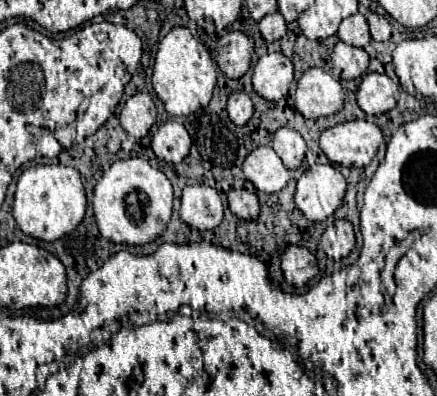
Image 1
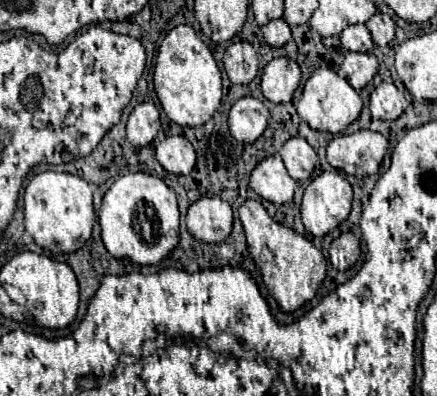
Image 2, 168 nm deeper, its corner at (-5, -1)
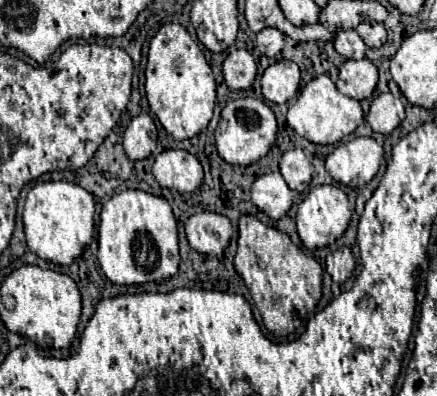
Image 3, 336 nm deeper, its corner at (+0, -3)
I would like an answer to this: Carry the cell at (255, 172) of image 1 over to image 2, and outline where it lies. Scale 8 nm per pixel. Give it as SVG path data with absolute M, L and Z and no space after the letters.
M275 154L257 164L257 168L251 172L249 186L263 200L269 200L275 206L281 206L281 204L293 202L297 182L287 174L283 160Z

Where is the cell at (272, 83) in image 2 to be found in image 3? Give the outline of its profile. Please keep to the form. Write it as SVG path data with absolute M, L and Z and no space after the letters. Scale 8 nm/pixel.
M278 60L264 70L260 84L266 100L284 104L300 88L300 68L292 60Z

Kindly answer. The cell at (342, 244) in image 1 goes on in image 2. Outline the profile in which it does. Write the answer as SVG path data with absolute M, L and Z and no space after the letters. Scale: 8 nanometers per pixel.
M345 232L341 234L339 238L335 238L331 242L331 248L329 248L329 260L331 260L331 266L339 272L355 266L355 262L359 260L361 256L361 250L359 250L359 240L351 234L351 232Z

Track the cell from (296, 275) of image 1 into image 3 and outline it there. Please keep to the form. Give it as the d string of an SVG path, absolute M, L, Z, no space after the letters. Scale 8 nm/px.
M240 216L238 228L240 238L234 256L236 272L246 282L266 328L276 336L286 336L294 332L302 324L302 318L318 304L322 296L322 266L312 254L304 254L288 234L262 224L256 216Z

